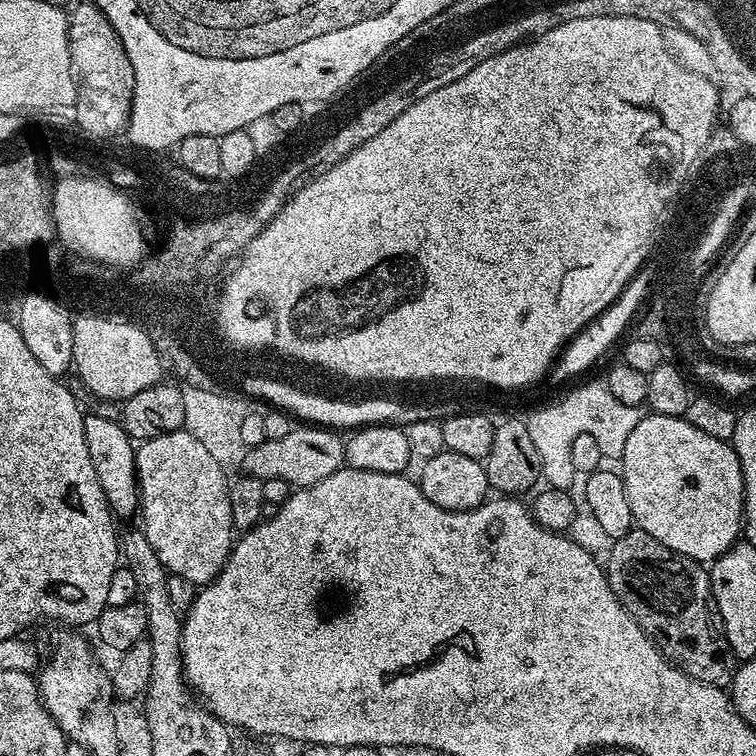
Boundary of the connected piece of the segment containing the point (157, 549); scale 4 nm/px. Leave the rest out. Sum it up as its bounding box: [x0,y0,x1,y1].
[136,430,234,586]

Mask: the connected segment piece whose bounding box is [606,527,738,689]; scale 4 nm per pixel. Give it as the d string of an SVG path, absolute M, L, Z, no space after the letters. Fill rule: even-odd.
M633 527L625 536L615 537L606 556L606 571L618 602L675 668L715 688L731 685L738 661L726 642L722 614L718 614L708 581L709 569L701 561L686 558Z

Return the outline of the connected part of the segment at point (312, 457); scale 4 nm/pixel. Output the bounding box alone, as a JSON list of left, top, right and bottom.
[242,426,344,489]

